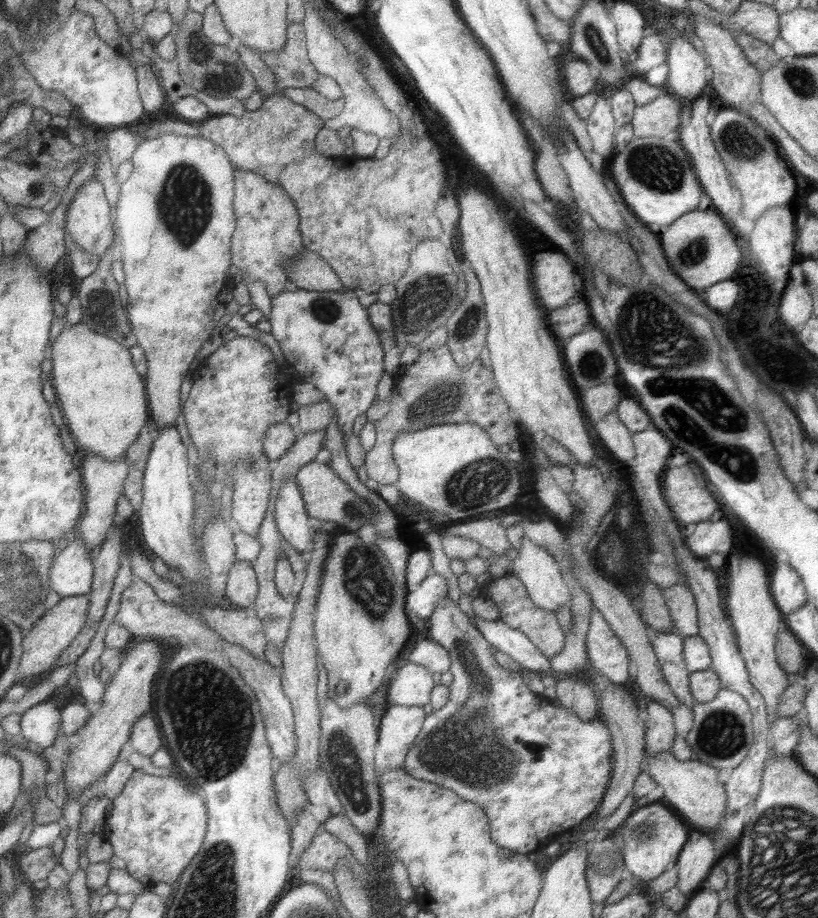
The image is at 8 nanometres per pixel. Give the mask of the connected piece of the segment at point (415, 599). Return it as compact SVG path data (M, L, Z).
M429 574L417 590L405 594L405 610L413 610L419 620L427 620L443 596L447 596L447 580L439 574Z

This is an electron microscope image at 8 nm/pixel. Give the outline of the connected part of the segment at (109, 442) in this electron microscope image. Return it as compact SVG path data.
M77 322L65 326L51 342L51 364L57 406L75 446L107 462L123 458L149 418L147 384L135 372L129 350L113 338L93 332L85 322Z

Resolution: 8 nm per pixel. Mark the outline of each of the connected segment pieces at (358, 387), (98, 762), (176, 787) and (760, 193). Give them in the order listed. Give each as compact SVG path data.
M281 290L281 294L275 294L271 298L271 314L267 318L265 328L271 332L271 336L277 340L281 354L285 356L287 366L295 370L303 378L303 382L313 384L313 388L335 408L337 412L337 426L343 436L343 444L347 444L347 458L351 468L363 468L367 450L361 446L359 436L353 436L353 420L367 412L369 406L377 398L377 384L385 372L383 368L383 346L379 342L379 336L375 328L371 326L369 312L357 302L357 296L347 292L315 292L315 290Z
M131 640L129 648L119 658L119 668L115 672L115 678L105 684L105 694L101 700L99 710L89 716L87 724L77 730L81 736L81 742L69 752L67 762L63 764L63 784L65 788L61 794L77 798L85 792L89 794L89 788L93 782L103 778L111 764L117 760L121 746L131 738L133 724L143 716L149 714L151 708L151 684L155 682L155 674L159 672L161 656L165 650L159 650L159 640Z
M135 770L129 776L129 780L125 782L125 786L121 788L119 796L113 798L113 804L111 804L113 810L107 816L107 820L103 822L101 834L103 834L105 842L113 848L113 854L125 862L127 874L133 876L135 880L139 880L143 886L149 888L149 886L155 886L157 882L173 886L173 882L179 878L183 868L199 852L203 836L205 836L207 814L205 814L203 794L201 792L197 794L197 792L199 792L199 788L195 792L189 792L185 786L181 786L173 778L173 774L171 776L151 776L151 774L145 774L143 770Z
M721 110L711 124L711 140L729 170L735 186L743 196L741 218L757 220L763 212L771 210L773 206L785 206L795 194L795 178L797 176L787 162L781 158L775 140L745 112L741 110Z

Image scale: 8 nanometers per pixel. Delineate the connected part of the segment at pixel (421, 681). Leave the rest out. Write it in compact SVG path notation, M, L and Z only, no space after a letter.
M405 664L397 670L395 680L387 688L389 706L425 706L431 702L433 674L419 664Z

